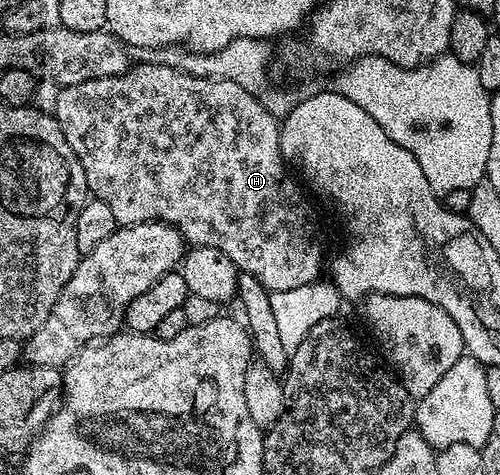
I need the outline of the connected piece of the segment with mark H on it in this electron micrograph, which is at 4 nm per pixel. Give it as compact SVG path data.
M152 61L152 63L140 63L137 67L136 64L129 66L121 75L98 77L90 81L82 81L78 85L60 88L54 114L66 141L70 141L70 149L74 149L78 161L82 161L89 192L95 198L106 201L106 205L110 205L110 210L114 212L114 221L119 226L169 223L171 227L177 227L182 233L185 244L192 247L222 249L222 253L226 253L226 257L234 261L237 269L257 278L269 293L298 289L298 285L310 285L321 278L320 270L323 267L325 270L326 259L324 263L324 243L320 240L319 229L316 228L316 215L312 212L311 203L313 200L309 198L299 182L296 184L292 180L293 172L289 164L285 163L280 148L280 123L277 116L270 114L256 96L246 93L242 85L234 85L234 81L225 79L188 75L185 71Z

